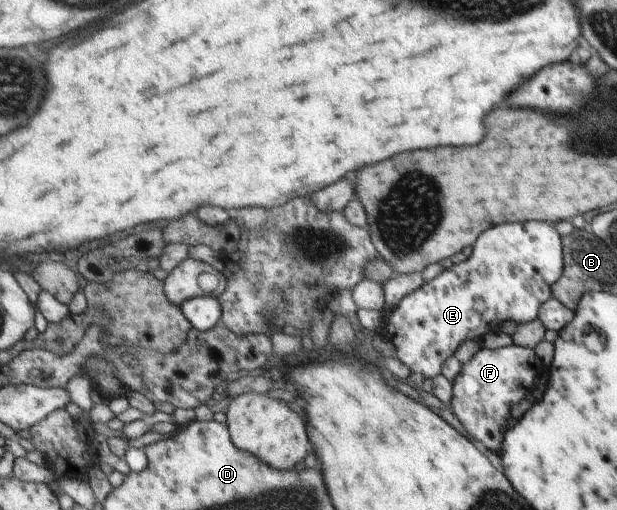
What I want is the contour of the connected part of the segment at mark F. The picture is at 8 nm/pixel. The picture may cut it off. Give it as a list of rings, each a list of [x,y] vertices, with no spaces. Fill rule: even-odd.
[[[512,344],[491,350],[482,347],[467,363],[462,364],[453,384],[451,409],[468,435],[484,449],[499,454],[505,436],[504,427],[510,422],[512,405],[518,405],[528,387],[533,387],[536,373],[542,371],[543,361],[530,348]]]

